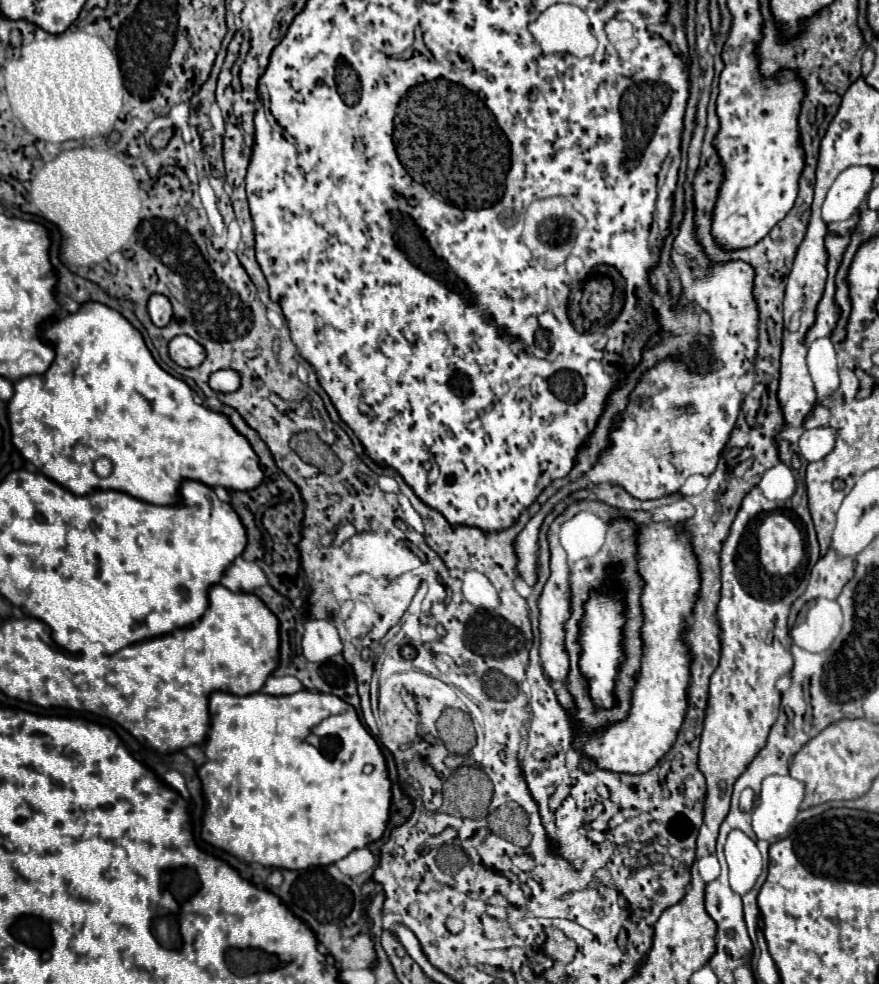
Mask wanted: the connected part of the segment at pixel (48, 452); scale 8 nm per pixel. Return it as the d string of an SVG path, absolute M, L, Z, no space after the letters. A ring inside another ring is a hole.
M84 303L78 309L78 313L64 315L62 319L54 319L52 323L46 323L42 329L42 337L54 345L56 359L44 375L28 375L14 383L14 397L8 403L8 419L10 419L10 429L12 429L12 443L20 449L20 453L30 463L34 463L44 475L48 475L62 487L70 489L76 495L88 495L92 491L114 489L114 491L128 493L132 497L138 497L138 499L154 503L154 505L178 505L180 503L180 485L184 481L200 481L208 487L226 487L228 491L252 491L252 487L258 487L262 483L264 473L260 471L260 459L256 457L248 439L244 439L244 435L240 435L232 427L232 423L228 423L228 417L224 413L216 413L216 411L210 411L210 409L194 403L192 389L182 379L176 379L170 373L166 373L154 361L140 331L134 329L118 311L114 311L102 303ZM100 457L108 457L112 461L112 473L106 479L100 479L94 473L94 461Z

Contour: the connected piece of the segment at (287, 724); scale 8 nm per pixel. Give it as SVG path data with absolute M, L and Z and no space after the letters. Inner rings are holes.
M308 689L282 697L264 693L238 697L216 691L210 697L210 717L212 729L202 745L208 761L198 769L206 797L202 825L202 839L206 843L232 853L246 863L280 869L308 869L332 865L350 851L382 839L390 821L392 783L380 745L364 729L350 703L336 695ZM308 735L320 737L320 745L314 747L306 743ZM370 759L374 773L366 775L364 765L368 765Z

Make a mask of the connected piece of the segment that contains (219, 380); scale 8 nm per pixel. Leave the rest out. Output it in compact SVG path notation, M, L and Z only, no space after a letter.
M232 369L216 371L210 375L210 387L218 393L236 391L240 387L240 375L236 375L236 371L232 371Z

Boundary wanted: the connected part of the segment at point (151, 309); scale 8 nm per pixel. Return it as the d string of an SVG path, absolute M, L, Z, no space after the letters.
M152 295L148 301L148 313L156 327L166 327L172 319L172 305L166 295Z

